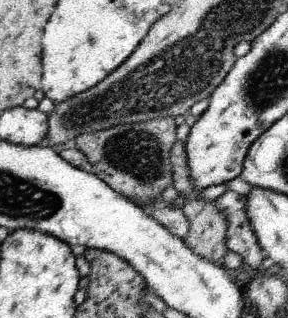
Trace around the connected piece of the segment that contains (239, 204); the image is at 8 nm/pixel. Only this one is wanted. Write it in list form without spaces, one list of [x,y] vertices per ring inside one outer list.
[[[226,190],[212,203],[226,220],[225,248],[241,256],[242,264],[259,270],[267,261],[247,220],[244,200],[245,196]]]

